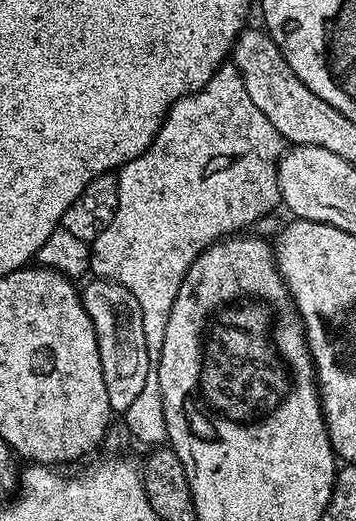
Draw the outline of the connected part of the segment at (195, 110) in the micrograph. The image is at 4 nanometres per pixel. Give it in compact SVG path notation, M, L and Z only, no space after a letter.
M227 63L211 73L203 89L179 97L166 112L153 145L117 170L116 215L90 245L90 273L132 291L146 320L146 341L150 346L161 346L180 283L198 256L214 242L249 230L246 228L253 221L279 208L282 192L278 189L278 162L283 152L284 142L276 127L252 103L238 70Z

